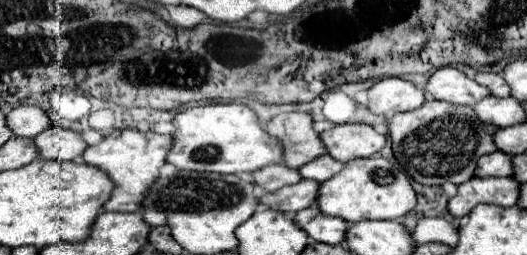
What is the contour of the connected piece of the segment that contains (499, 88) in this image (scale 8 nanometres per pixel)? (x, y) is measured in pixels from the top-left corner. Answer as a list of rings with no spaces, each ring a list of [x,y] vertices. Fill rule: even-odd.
[[[478,72],[474,76],[474,80],[482,86],[486,86],[490,90],[490,96],[496,96],[496,98],[506,98],[510,96],[510,88],[508,84],[504,82],[504,78],[500,74],[486,74],[486,72]]]

